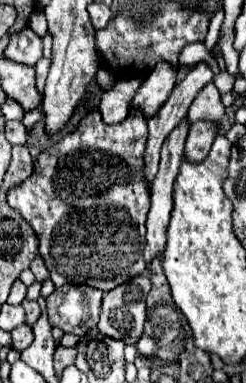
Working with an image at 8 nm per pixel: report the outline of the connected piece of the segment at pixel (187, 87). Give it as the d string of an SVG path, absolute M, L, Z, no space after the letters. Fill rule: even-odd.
M204 61L198 63L180 83L176 83L170 97L164 101L164 105L158 109L158 113L148 117L150 135L148 135L148 147L144 153L148 183L152 183L152 179L158 173L160 147L162 147L164 139L180 125L180 121L184 121L188 107L192 105L192 99L196 99L200 89L204 89L212 81L212 77L214 77L212 69Z

